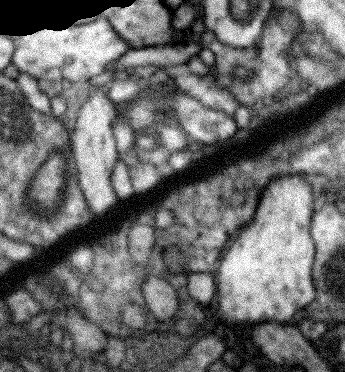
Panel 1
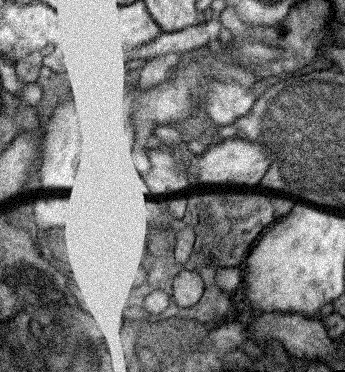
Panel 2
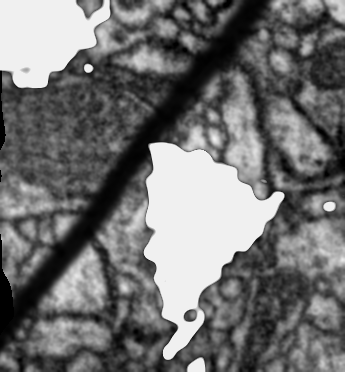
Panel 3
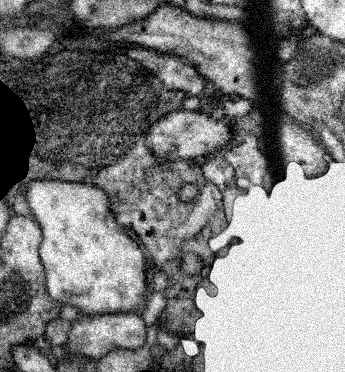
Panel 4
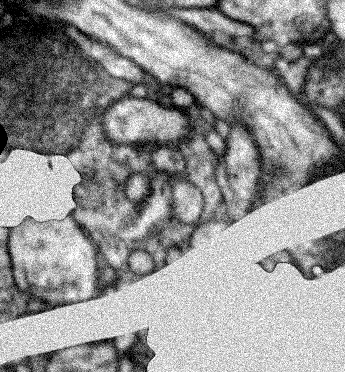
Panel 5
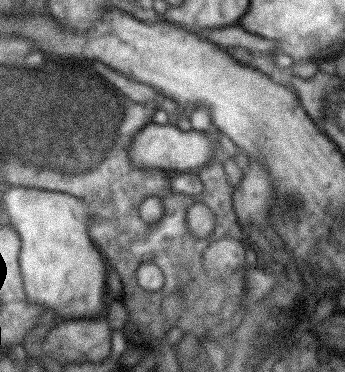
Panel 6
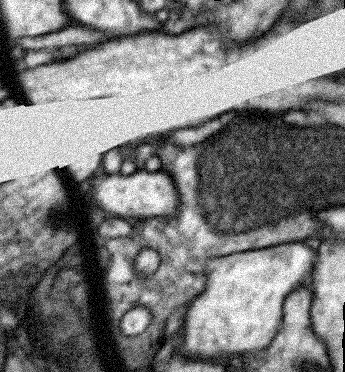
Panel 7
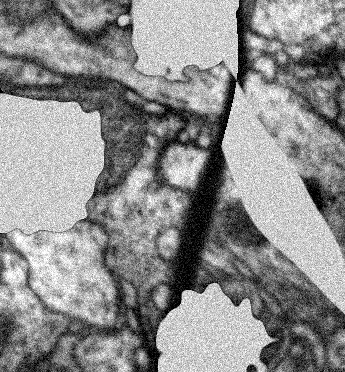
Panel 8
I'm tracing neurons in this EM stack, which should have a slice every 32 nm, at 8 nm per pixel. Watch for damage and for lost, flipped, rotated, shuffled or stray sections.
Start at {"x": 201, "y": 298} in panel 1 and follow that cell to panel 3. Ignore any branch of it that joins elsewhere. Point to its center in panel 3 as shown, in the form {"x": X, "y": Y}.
{"x": 126, "y": 286}

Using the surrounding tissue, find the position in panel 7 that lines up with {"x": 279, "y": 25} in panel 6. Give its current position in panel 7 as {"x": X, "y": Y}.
{"x": 21, "y": 23}

